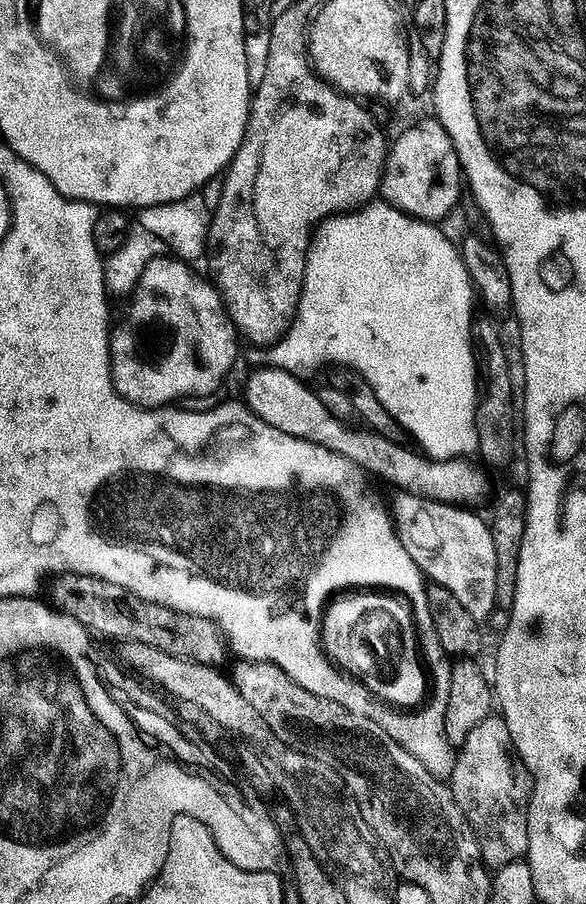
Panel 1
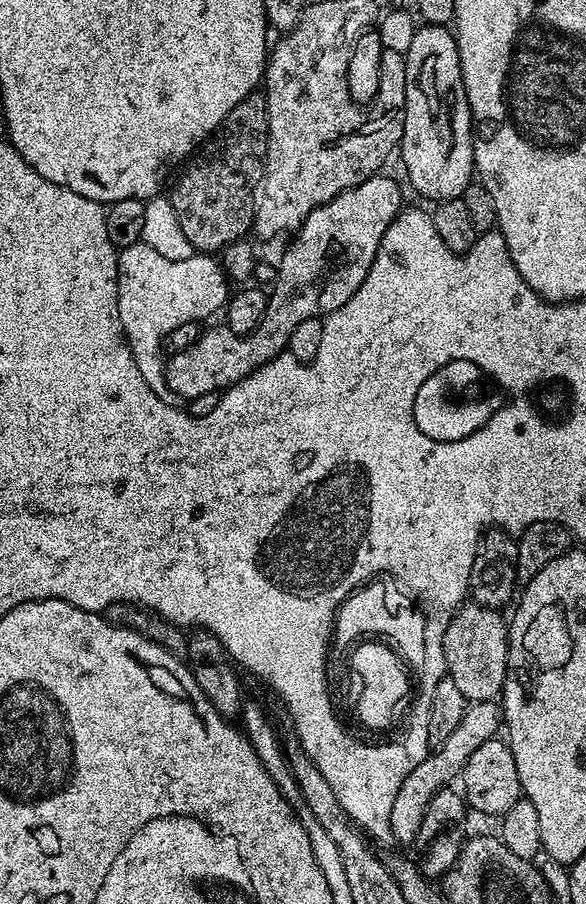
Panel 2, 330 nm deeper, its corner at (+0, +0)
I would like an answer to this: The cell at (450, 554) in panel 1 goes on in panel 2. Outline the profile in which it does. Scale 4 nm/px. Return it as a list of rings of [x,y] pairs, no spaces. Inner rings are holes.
[[[465,602],[456,609],[452,620],[444,631],[444,662],[447,679],[462,690],[462,694],[470,702],[477,700],[496,700],[503,693],[504,680],[508,676],[508,630],[509,621],[500,617],[501,613],[494,608],[481,604]]]

